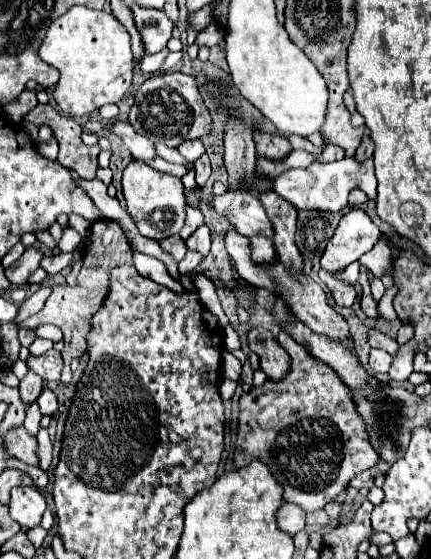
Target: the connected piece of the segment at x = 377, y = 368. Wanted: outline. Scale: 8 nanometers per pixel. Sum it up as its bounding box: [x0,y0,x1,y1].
[369,348,393,372]

